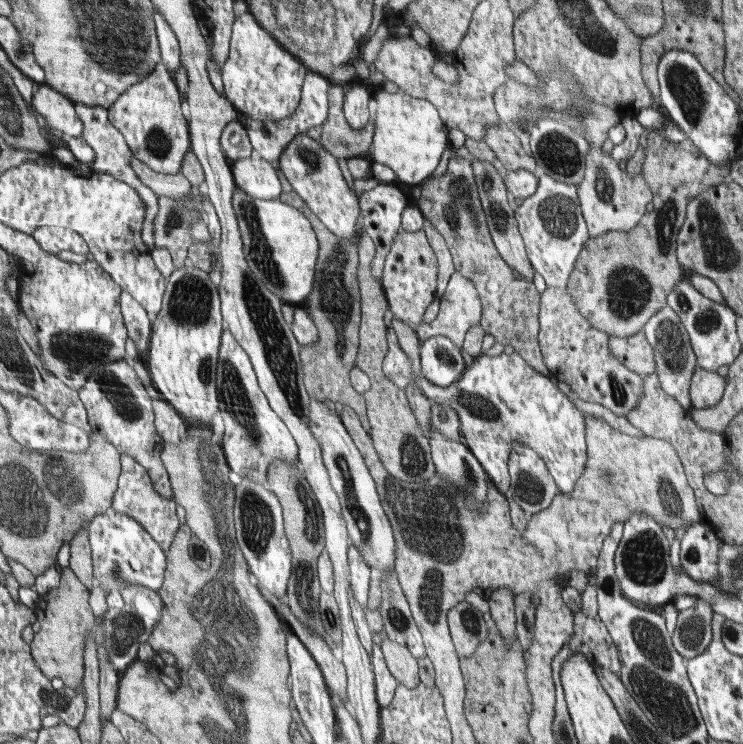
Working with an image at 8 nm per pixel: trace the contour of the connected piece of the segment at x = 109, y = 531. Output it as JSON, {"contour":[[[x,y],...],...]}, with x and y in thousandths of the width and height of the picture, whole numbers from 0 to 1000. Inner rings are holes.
{"contour":[[[149,680],[120,702],[118,723],[125,776],[143,796],[162,793],[168,785],[187,785],[210,794],[219,788],[225,763],[223,741],[182,695],[159,688]]]}

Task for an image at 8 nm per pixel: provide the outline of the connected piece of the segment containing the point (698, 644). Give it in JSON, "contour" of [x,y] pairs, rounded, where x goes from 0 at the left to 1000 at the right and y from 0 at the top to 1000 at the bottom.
{"contour":[[[935,800],[937,813],[911,824],[910,844],[903,849],[903,862],[913,879],[922,887],[939,882],[958,860],[957,831],[961,819],[948,804]]]}

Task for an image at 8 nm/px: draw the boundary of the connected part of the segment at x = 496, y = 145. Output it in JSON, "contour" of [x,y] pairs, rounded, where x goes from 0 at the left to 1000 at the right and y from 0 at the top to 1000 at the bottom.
{"contour":[[[678,165],[670,167],[668,172],[657,172],[653,194],[666,206],[676,220],[684,228],[708,227],[719,233],[721,226],[720,212],[711,211],[704,196],[697,192],[692,175],[681,171]]]}

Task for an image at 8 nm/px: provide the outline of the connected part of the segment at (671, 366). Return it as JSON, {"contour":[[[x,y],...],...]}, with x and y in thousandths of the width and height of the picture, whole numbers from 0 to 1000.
{"contour":[[[896,410],[890,414],[867,438],[865,449],[878,465],[883,487],[883,501],[888,520],[898,532],[904,532],[921,550],[931,548],[929,540],[929,512],[938,497],[937,478],[933,473],[925,445],[921,442],[915,426]]]}

